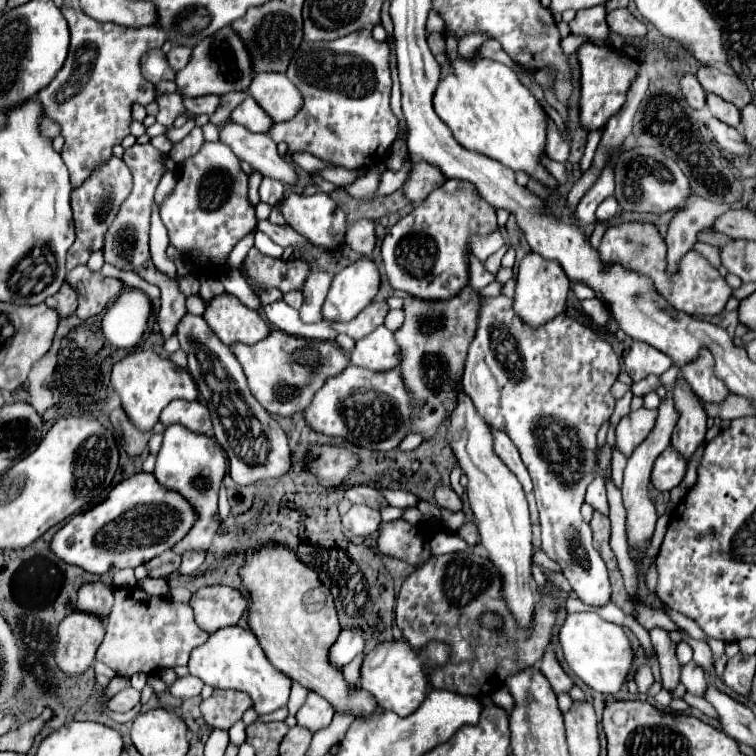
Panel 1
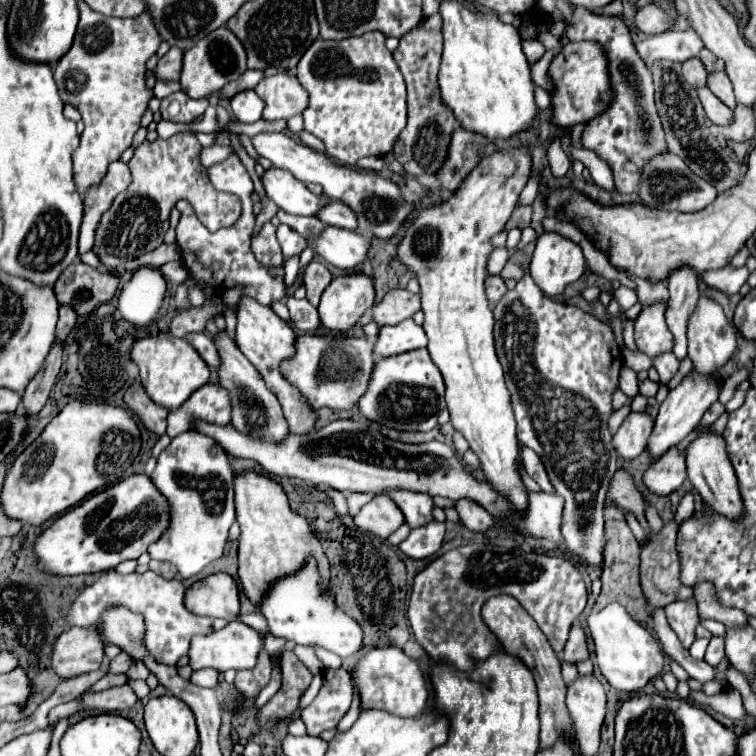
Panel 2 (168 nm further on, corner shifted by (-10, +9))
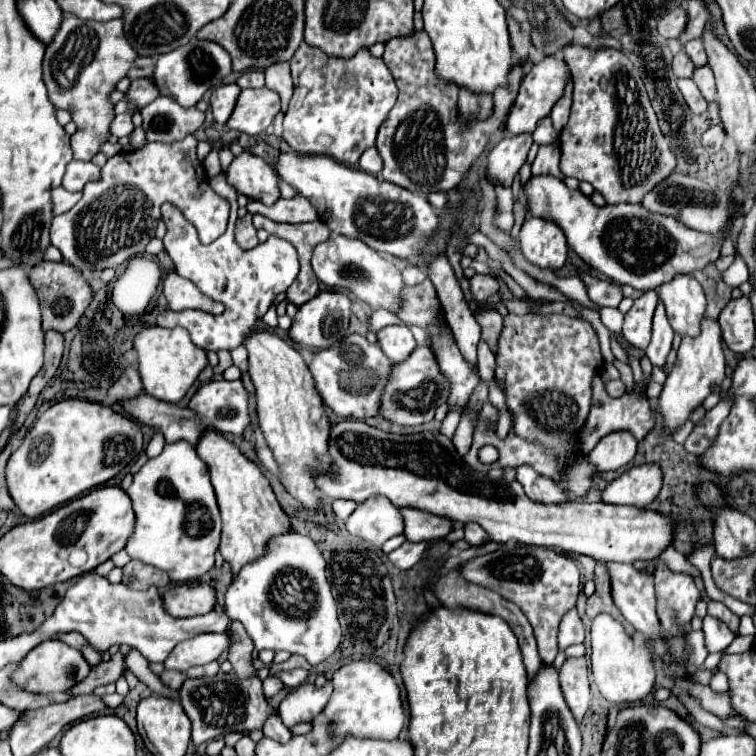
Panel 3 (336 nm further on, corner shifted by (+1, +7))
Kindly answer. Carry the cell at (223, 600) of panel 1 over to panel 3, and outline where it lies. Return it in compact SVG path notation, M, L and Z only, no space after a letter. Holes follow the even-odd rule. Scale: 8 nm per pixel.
M205 582L177 584L163 596L165 612L177 618L207 614L215 608L215 590Z

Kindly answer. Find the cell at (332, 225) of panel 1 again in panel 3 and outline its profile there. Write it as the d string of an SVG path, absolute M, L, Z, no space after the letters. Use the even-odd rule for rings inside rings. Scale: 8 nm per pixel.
M243 152L233 158L229 168L225 170L227 182L247 198L273 204L279 198L277 174L275 170L259 156L251 152Z

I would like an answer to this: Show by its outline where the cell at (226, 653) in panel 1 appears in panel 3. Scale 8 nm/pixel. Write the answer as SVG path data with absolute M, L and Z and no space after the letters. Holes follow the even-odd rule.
M227 632L199 634L191 640L179 642L163 664L165 664L165 670L185 672L191 666L199 666L199 664L207 664L211 660L217 660L221 656L221 652L227 648L229 648L229 634Z

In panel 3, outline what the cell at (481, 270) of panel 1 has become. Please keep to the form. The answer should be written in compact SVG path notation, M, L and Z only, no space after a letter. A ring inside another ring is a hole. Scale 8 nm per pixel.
M555 144L549 146L541 146L537 152L537 158L533 162L533 174L541 176L541 174L551 174L557 178L565 178L559 170L559 148L555 148Z

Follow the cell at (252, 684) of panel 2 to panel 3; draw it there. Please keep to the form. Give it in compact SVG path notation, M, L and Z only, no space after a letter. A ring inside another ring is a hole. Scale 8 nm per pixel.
M233 622L229 626L229 636L231 636L231 646L229 646L229 662L233 664L233 672L239 678L249 678L255 674L255 668L251 666L251 652L253 652L253 642L241 622Z

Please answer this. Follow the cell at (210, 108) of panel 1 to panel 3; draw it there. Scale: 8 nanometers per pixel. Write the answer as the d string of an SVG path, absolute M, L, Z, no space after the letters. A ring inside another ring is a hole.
M253 70L253 72L247 72L247 74L243 74L239 80L237 80L237 84L241 86L241 88L261 88L261 86L265 86L265 74L263 74L263 70Z

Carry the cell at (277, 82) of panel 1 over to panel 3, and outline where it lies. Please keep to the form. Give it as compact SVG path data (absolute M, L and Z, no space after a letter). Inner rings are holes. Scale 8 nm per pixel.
M245 88L241 90L233 116L227 120L227 126L249 136L265 132L271 126L275 114L281 110L279 94L269 88Z

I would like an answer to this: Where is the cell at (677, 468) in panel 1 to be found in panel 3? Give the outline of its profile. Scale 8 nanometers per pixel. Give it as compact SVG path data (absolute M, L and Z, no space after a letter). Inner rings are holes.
M657 464L633 466L611 484L607 484L607 488L601 492L601 502L645 508L657 498L661 482L663 478Z

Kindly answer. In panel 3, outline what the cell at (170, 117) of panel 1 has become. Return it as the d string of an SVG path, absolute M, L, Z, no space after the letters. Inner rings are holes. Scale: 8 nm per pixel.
M159 96L155 102L145 106L141 110L143 116L143 130L147 136L147 142L179 142L187 134L197 132L197 128L203 124L205 114L197 108L185 110L183 106L177 106L173 98Z

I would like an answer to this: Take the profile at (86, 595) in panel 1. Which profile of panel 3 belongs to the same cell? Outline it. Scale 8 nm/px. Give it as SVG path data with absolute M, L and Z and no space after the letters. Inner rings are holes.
M131 650L131 652L125 656L125 666L127 666L141 682L145 682L145 684L151 688L151 692L177 698L177 692L173 692L173 690L169 690L167 686L161 684L159 676L155 676L155 674L149 670L149 662L147 662L137 650Z

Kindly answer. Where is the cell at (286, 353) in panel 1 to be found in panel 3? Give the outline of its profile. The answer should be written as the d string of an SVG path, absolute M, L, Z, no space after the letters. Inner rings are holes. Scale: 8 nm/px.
M351 334L349 338L345 338L345 356L343 356L343 346L331 346L327 350L313 354L309 370L315 378L315 386L323 402L339 418L365 420L379 414L381 394L391 378L393 362L381 352L377 344L367 342L365 336Z

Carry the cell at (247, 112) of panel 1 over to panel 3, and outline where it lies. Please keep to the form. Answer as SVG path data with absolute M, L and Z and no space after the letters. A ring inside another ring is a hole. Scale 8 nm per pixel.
M225 84L225 86L219 86L217 90L213 90L213 94L211 94L211 112L213 112L215 122L225 124L229 120L239 92L241 92L241 88L237 84Z

